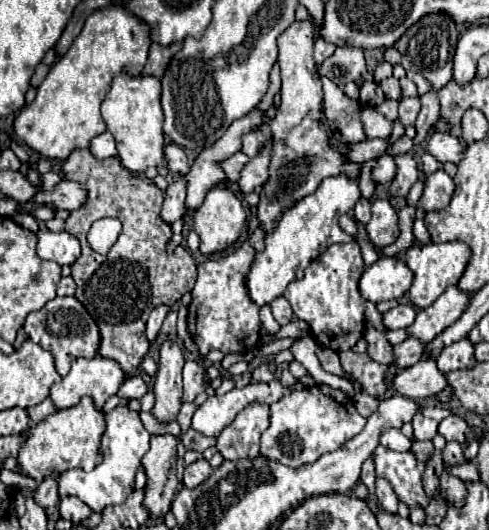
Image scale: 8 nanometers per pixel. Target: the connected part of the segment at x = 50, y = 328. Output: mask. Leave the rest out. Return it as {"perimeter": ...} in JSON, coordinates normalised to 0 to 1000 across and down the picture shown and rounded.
{"perimeter":[[[110,560],[82,587],[70,587],[53,598],[49,625],[65,647],[82,651],[86,658],[94,658],[110,670],[115,700],[127,711],[143,700],[147,677],[155,677],[155,674],[188,677],[200,670],[200,655],[204,655],[200,613],[155,560]]]}

